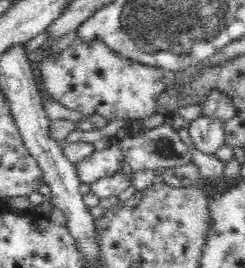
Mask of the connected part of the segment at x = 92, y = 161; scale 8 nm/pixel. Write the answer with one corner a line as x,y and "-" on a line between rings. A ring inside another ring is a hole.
114,142
105,149
96,150
90,157
86,157
76,164
75,167
81,183
91,184
120,170
124,161
124,154
122,154
120,146

